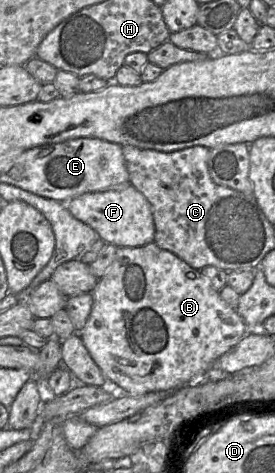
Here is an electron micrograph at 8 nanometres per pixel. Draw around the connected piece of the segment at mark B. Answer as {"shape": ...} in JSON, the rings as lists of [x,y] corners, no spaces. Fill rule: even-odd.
{"shape":[[[153,242],[140,247],[118,248],[112,265],[105,275],[98,280],[91,294],[93,306],[90,316],[85,327],[76,333],[79,333],[90,356],[106,377],[108,386],[121,394],[141,395],[150,392],[173,392],[189,383],[195,383],[196,380],[209,372],[222,355],[235,347],[250,331],[237,310],[224,302],[220,292],[202,275],[201,270],[192,268],[178,256],[168,250],[161,249]]]}

